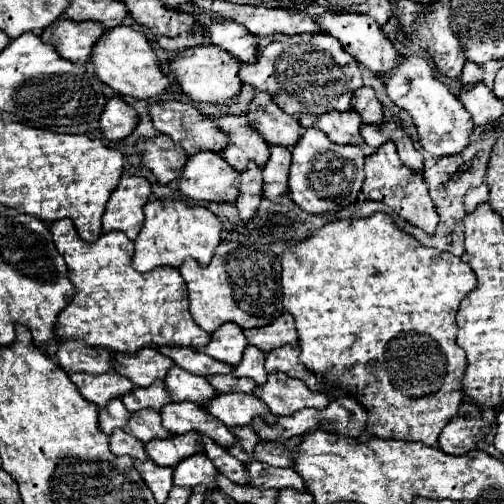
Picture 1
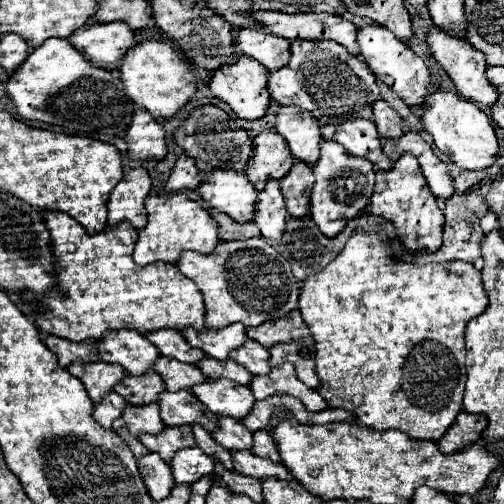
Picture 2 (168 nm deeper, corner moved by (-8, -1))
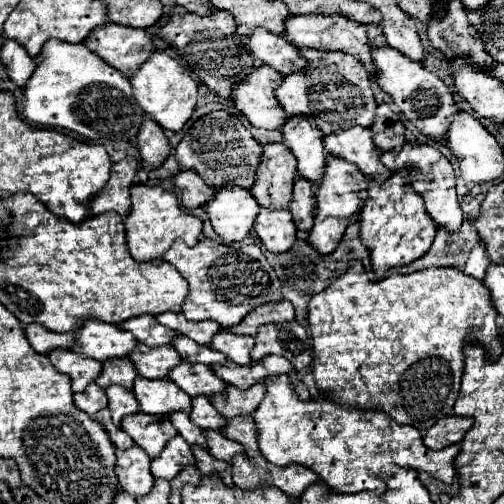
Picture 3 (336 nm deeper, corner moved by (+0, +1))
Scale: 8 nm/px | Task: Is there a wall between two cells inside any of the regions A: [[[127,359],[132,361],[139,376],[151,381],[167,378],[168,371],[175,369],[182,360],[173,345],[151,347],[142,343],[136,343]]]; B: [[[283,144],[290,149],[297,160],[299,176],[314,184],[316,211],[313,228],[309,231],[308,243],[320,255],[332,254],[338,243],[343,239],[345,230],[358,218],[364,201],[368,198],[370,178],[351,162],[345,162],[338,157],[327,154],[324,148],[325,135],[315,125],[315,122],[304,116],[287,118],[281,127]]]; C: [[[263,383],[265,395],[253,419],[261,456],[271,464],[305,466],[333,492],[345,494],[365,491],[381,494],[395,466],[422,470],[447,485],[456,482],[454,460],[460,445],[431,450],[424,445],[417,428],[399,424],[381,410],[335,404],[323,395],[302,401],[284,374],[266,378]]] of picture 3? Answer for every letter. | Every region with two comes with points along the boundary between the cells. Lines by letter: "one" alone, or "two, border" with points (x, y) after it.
A: one
B: two, border (328, 155), (324, 160), (323, 176), (314, 184)
C: one

